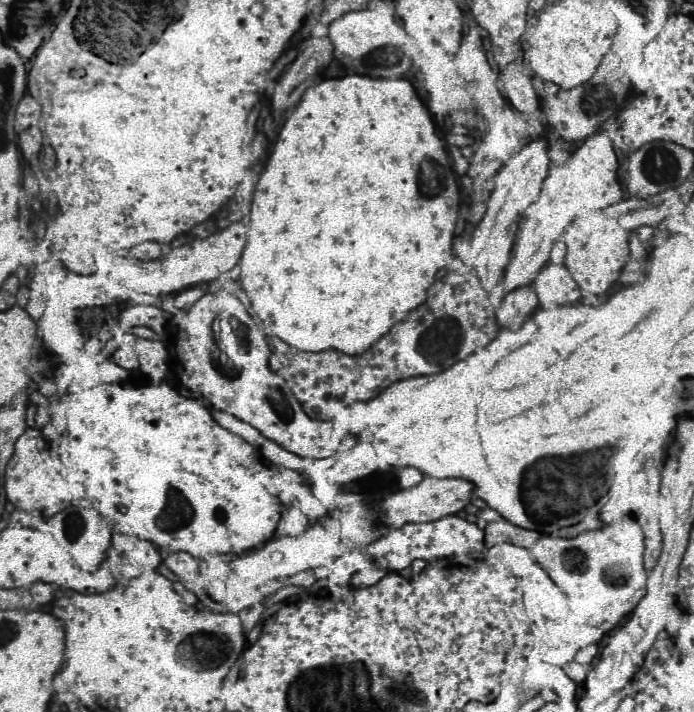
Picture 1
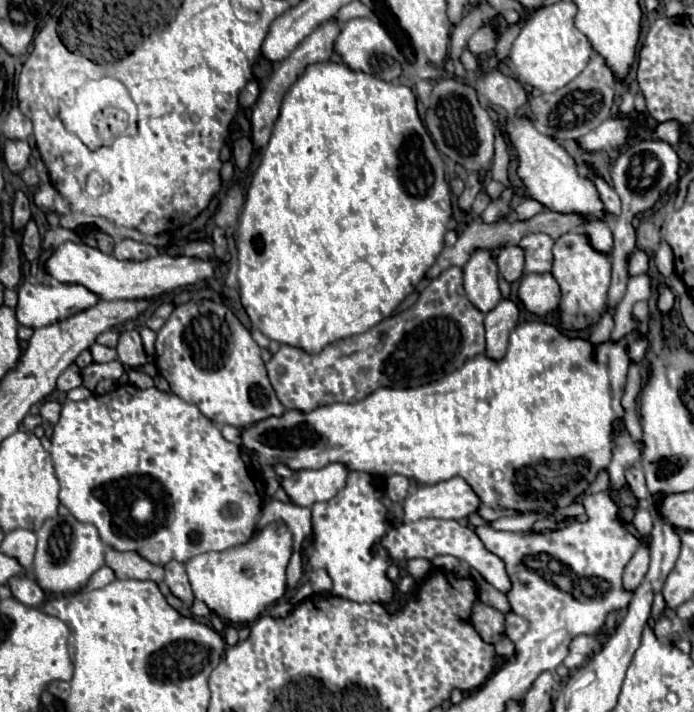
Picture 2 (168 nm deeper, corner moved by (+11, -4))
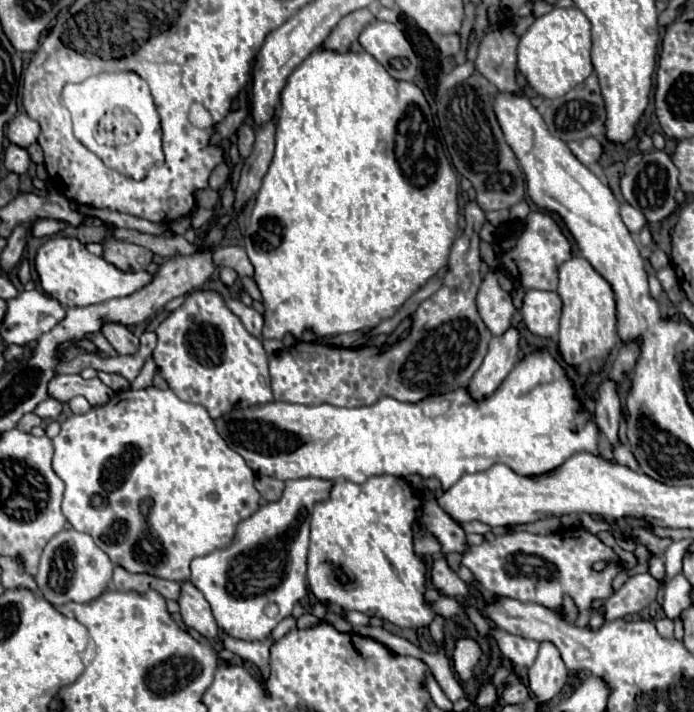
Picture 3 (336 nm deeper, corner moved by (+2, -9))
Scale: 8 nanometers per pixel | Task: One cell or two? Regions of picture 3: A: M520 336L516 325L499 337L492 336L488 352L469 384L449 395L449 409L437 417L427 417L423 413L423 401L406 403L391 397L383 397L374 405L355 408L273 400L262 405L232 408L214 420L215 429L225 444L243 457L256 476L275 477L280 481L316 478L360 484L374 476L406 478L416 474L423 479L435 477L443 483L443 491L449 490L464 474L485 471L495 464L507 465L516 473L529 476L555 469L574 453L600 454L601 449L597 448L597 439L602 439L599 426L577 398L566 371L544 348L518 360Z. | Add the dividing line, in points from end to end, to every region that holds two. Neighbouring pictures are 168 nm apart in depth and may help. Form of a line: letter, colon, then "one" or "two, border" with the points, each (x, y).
A: two, border (518, 360), (504, 380), (488, 397), (478, 401), (474, 400), (466, 392), (466, 387)

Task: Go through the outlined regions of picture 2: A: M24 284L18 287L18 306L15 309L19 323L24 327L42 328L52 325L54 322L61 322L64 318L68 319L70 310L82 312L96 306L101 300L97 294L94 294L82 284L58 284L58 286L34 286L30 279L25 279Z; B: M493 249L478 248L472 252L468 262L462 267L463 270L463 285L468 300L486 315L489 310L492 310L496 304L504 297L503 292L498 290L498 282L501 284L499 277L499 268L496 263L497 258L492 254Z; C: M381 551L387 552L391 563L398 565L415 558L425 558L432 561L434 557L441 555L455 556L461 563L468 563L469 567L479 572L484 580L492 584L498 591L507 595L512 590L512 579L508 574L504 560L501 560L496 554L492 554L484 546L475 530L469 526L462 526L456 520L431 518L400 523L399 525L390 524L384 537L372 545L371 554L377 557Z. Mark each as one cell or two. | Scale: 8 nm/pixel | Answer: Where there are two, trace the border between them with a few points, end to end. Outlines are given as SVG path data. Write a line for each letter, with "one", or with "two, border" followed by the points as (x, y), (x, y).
A: one
B: one
C: one

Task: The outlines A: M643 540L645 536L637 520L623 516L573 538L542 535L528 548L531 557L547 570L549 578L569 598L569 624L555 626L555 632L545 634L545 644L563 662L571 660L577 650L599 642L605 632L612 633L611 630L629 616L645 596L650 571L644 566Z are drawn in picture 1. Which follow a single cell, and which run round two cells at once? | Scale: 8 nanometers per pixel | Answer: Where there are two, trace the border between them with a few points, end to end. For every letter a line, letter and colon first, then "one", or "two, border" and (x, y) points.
A: one

